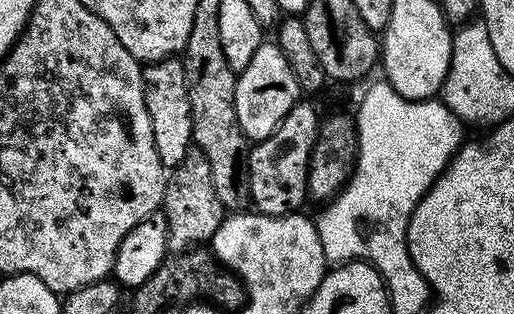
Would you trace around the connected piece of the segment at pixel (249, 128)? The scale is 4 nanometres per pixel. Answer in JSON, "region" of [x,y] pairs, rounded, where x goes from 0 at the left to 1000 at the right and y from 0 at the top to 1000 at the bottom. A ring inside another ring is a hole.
{"region":[[[512,134],[504,159],[496,159],[488,197],[481,197],[477,220],[463,239],[457,274],[457,363],[479,449],[498,452],[521,439],[578,334],[586,303],[586,277],[582,261],[574,261],[574,236],[566,236],[566,210],[558,210],[558,185],[551,185],[551,159],[543,159],[535,134]]]}

